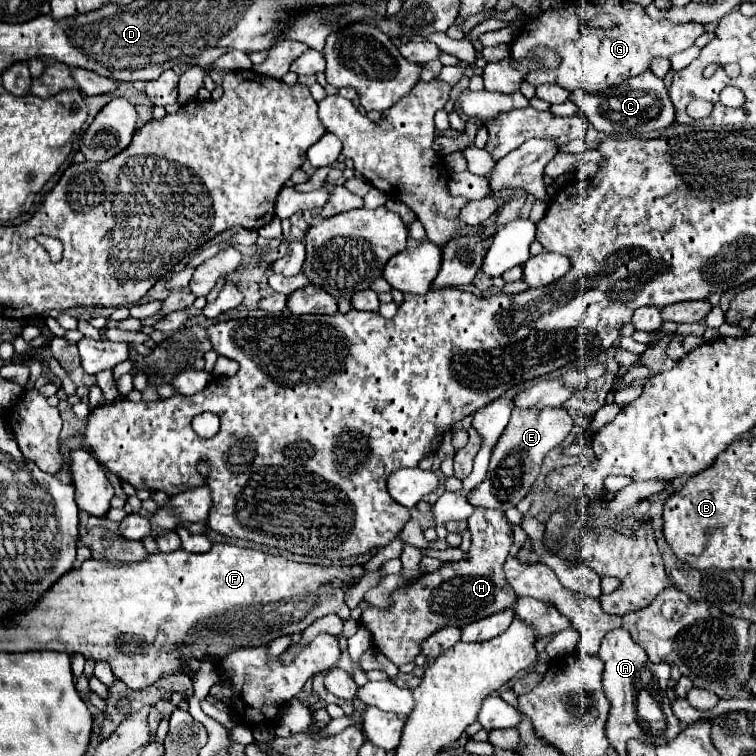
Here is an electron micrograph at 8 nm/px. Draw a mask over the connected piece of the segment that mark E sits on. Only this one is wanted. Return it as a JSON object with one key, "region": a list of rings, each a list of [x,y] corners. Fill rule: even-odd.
{"region":[[[515,408],[509,420],[509,426],[505,428],[497,446],[493,448],[487,478],[469,492],[469,498],[467,498],[469,504],[487,506],[503,512],[509,508],[515,508],[525,498],[533,482],[537,480],[545,454],[551,448],[559,446],[565,440],[565,436],[571,432],[571,428],[573,428],[573,418],[565,408],[545,408],[539,412]],[[513,456],[517,458],[515,464],[509,460]]]}

